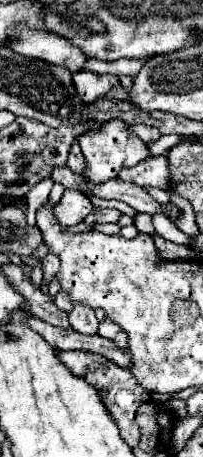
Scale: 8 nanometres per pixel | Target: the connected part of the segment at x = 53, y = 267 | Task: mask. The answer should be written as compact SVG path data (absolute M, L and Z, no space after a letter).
M47 253L43 257L43 273L45 273L45 279L51 279L53 275L57 275L59 271L59 257L55 253Z

